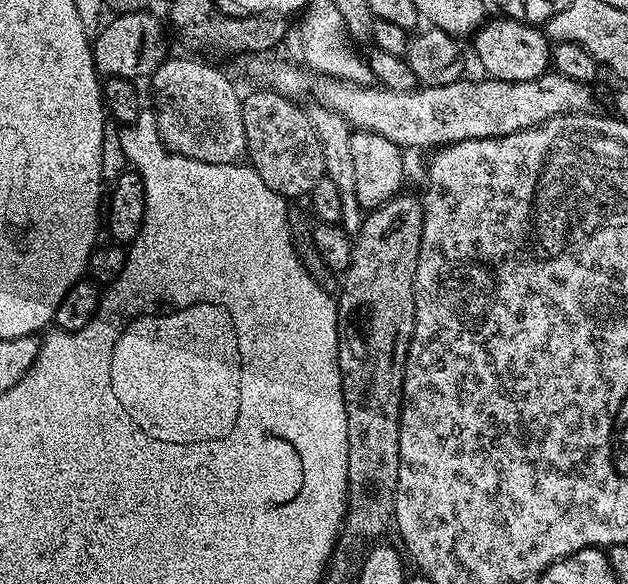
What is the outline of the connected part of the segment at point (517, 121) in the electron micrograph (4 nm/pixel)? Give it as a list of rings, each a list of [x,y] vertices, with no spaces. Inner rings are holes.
[[[254,57],[249,60],[250,75],[259,79],[263,88],[276,90],[293,100],[310,91],[317,106],[332,109],[350,123],[351,128],[380,133],[380,137],[388,137],[388,141],[403,149],[430,146],[437,149],[465,139],[495,139],[529,127],[540,127],[552,117],[584,115],[595,110],[594,95],[587,84],[572,81],[557,73],[547,73],[536,81],[519,83],[489,77],[469,83],[469,78],[463,77],[452,85],[390,91],[381,85],[355,85],[345,83],[343,79],[311,74],[297,62],[294,64],[286,59],[270,58],[274,57]]]

